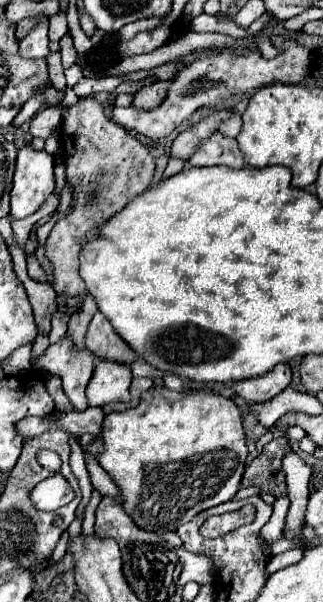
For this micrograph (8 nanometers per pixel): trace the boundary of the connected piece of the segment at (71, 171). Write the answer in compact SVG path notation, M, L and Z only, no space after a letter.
M81 98L69 106L61 126L63 150L67 154L67 180L73 184L73 212L59 220L47 238L47 258L55 272L55 292L87 294L85 282L79 276L79 250L87 240L93 240L99 226L115 216L123 206L145 192L151 184L155 160L149 150L131 136L125 128L107 118L105 108L95 98Z

